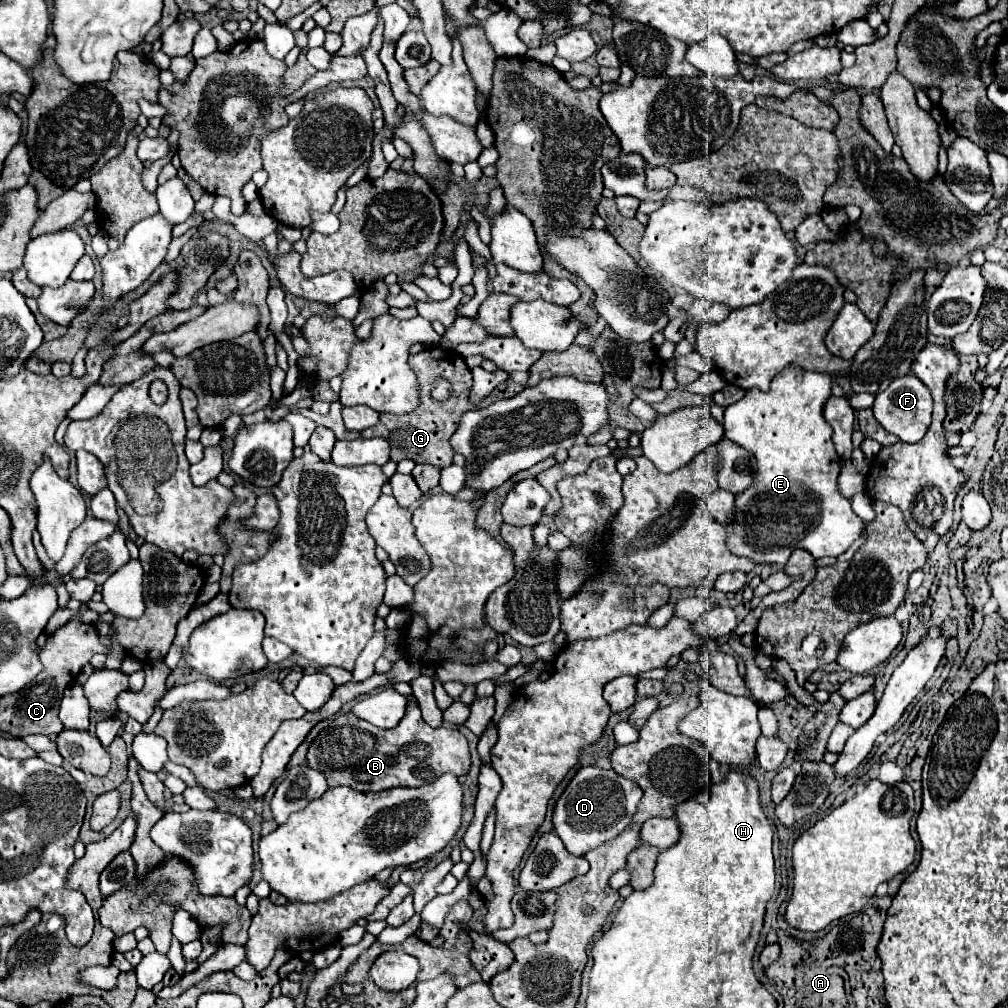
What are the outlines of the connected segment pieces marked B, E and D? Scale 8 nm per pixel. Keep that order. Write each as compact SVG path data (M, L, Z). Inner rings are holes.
M409 706L409 712L405 714L405 718L391 730L379 730L377 726L371 726L369 722L357 718L355 714L339 714L327 726L327 730L313 740L313 744L309 746L309 752L307 752L307 762L311 768L317 766L321 772L325 772L331 788L333 786L351 786L353 790L359 790L359 792L381 792L381 790L395 788L395 786L409 786L409 788L425 786L433 780L437 780L441 774L465 776L471 766L471 756L469 756L467 740L457 728L453 728L453 730L431 728L429 724L423 722L419 708Z
M785 368L785 372L773 378L769 392L751 388L739 402L725 408L725 438L749 450L757 458L757 476L753 486L741 494L735 494L735 506L725 540L731 554L749 558L755 566L771 564L783 570L795 548L807 550L813 558L839 556L863 534L863 520L851 510L851 500L847 500L837 488L839 456L831 442L831 428L821 416L821 408L831 396L831 384L831 376Z
M601 766L581 768L569 782L569 786L565 788L555 806L553 814L555 832L571 854L585 856L585 852L601 846L605 840L613 840L629 826L641 796L643 792L633 780L619 776L611 768Z

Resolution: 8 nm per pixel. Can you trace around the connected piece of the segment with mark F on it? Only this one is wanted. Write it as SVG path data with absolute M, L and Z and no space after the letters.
M907 374L907 376L895 378L883 392L879 392L875 396L875 402L873 402L871 410L873 410L875 420L887 432L895 434L903 442L913 444L913 442L919 442L925 436L925 432L929 430L931 406L933 406L933 400L931 400L931 392L927 390L927 386L917 376Z

